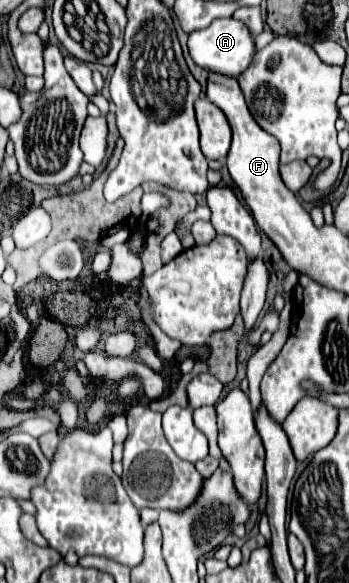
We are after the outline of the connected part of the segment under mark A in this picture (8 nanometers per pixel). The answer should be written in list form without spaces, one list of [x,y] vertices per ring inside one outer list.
[[[235,18],[213,20],[211,26],[189,34],[189,54],[205,70],[213,70],[225,76],[239,76],[245,72],[255,56],[255,38],[245,24]]]

